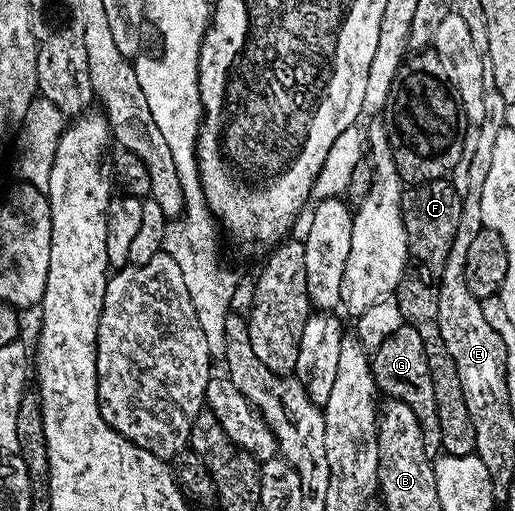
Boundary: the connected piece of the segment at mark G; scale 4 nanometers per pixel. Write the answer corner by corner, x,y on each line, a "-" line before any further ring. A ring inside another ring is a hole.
402,325
372,352
371,362
378,392
382,396
403,401
403,405
410,407
411,413
415,413
423,429
425,454
430,457
436,456
441,451
441,430
435,405
435,389
431,385
431,369
427,369
423,337
419,337
419,333
415,333
413,327

